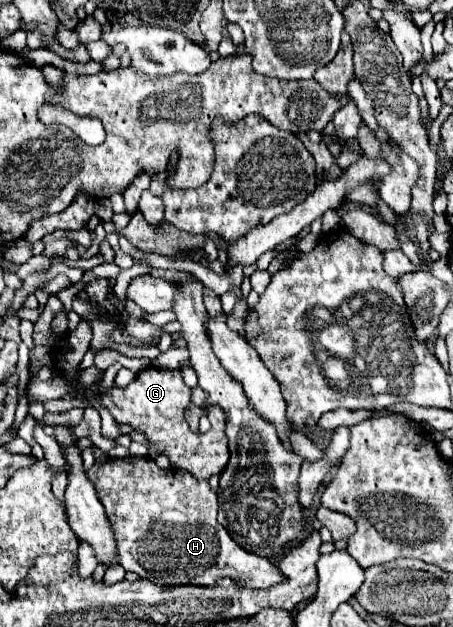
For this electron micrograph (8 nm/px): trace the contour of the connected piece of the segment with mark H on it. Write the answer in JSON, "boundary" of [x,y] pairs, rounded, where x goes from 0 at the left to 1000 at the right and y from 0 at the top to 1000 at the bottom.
{"boundary":[[[276,729],[276,732],[236,732],[223,742],[201,745],[201,770],[214,780],[219,799],[232,809],[236,831],[245,837],[263,901],[276,911],[298,911],[311,923],[329,923],[351,933],[466,933],[483,920],[510,920],[545,933],[550,939],[594,939],[629,920],[616,907],[585,888],[545,882],[532,876],[501,844],[479,831],[479,786],[461,777],[461,767],[439,767],[404,748],[355,748],[329,729]]]}

